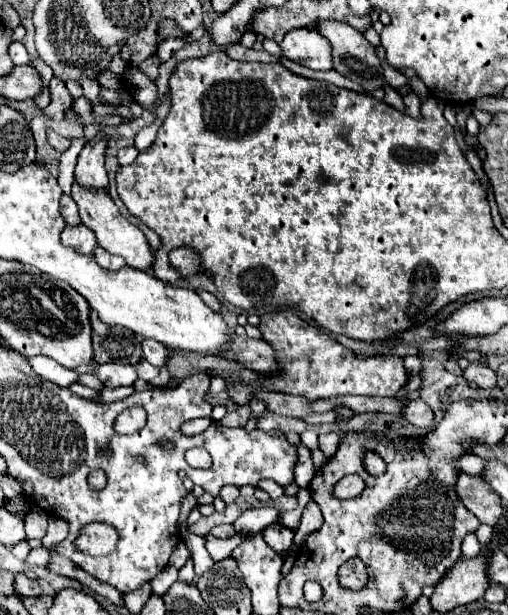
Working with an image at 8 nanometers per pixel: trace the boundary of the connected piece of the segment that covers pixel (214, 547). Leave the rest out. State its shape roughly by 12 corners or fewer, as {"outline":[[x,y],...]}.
{"outline":[[205,536],[205,548],[215,562],[227,558],[241,540]]}

